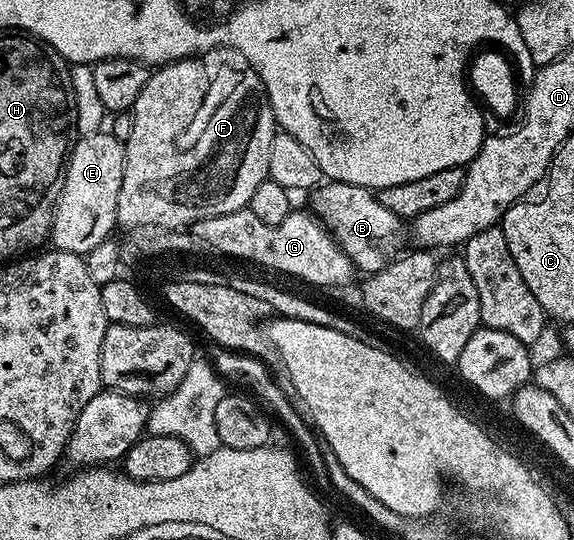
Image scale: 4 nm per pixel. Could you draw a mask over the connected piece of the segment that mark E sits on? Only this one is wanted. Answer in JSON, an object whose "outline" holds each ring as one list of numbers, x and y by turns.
{"outline":[[100,130,91,136,80,135,70,149,65,171,61,176,61,185,58,189,59,201,55,203,55,217,51,223,50,243,60,252,72,252,78,256,92,252,101,241,112,235,111,231,117,228,117,198,121,194,121,178,125,158,123,157,124,141,112,136,110,131]]}

